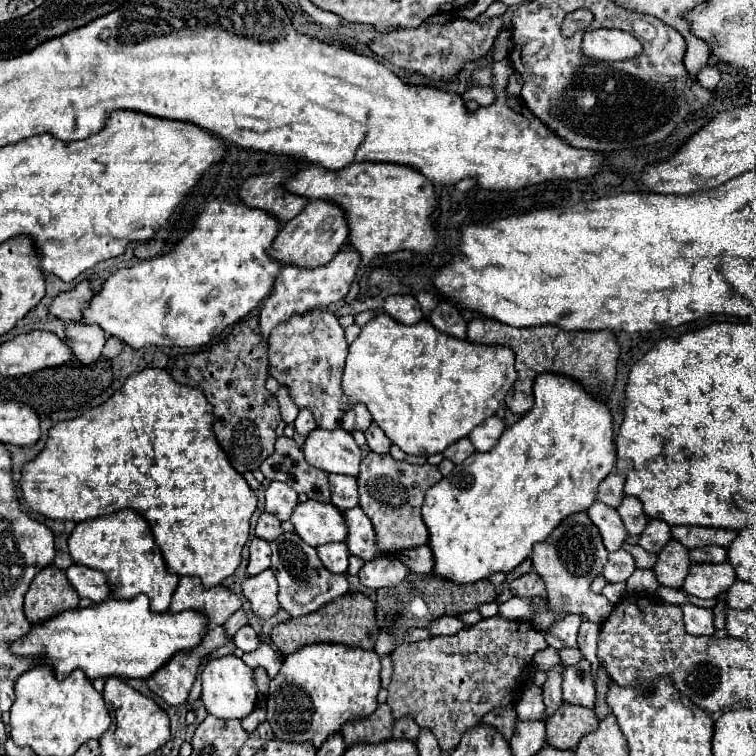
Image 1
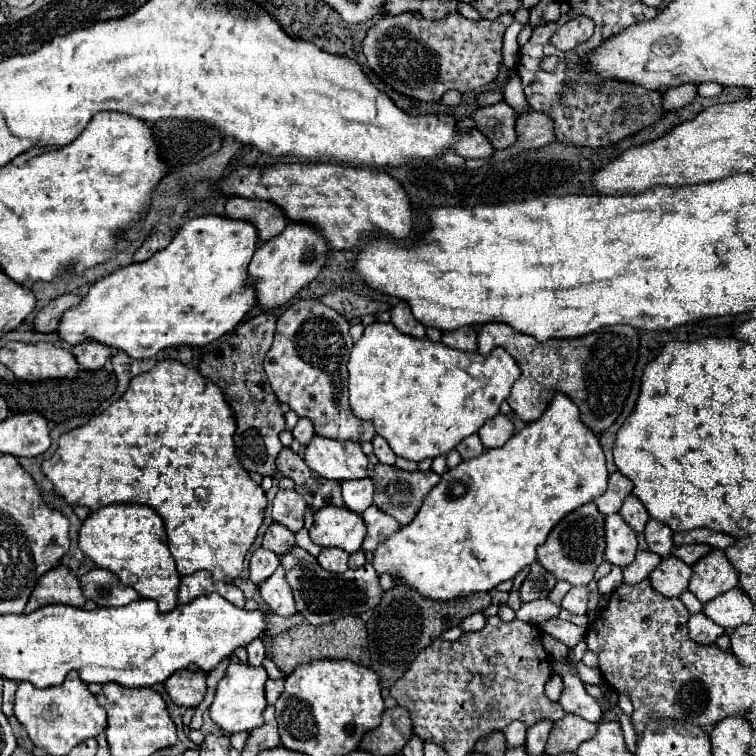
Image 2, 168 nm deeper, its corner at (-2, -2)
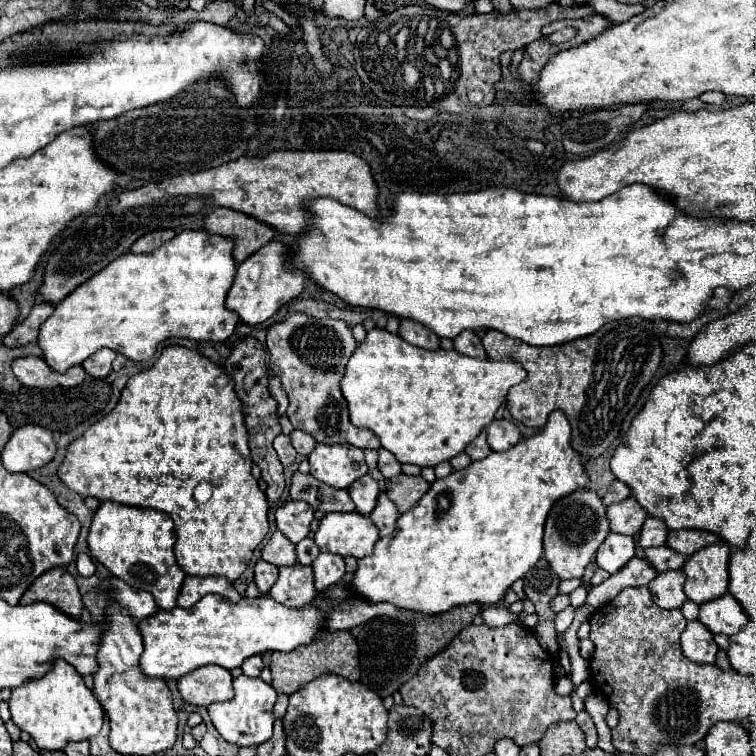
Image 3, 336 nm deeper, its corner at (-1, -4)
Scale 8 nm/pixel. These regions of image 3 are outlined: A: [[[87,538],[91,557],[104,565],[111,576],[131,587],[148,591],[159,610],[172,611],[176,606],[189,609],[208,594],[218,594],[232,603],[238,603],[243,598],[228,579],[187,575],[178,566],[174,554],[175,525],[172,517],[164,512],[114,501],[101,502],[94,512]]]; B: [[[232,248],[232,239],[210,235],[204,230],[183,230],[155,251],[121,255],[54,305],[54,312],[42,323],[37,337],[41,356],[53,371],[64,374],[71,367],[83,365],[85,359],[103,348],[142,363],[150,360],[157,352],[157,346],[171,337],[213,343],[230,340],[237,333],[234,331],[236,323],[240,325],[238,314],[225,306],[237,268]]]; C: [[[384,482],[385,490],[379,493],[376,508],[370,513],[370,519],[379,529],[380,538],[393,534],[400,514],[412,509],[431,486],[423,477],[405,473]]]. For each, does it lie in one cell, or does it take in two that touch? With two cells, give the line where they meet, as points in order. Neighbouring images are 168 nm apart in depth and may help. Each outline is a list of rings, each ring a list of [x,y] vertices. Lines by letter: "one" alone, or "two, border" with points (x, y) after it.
A: two, border (187, 575), (182, 581), (176, 598), (177, 605)
B: one
C: two, border (384, 491), (393, 503), (401, 513)

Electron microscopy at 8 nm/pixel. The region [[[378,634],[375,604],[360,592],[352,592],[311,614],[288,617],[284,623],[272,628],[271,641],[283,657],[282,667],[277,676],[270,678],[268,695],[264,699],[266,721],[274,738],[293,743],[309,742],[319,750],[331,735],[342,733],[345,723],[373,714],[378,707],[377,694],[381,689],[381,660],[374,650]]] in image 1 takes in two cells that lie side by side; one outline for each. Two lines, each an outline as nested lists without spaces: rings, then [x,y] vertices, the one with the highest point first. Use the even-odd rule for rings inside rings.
[[[350,593],[344,598],[322,607],[311,614],[290,618],[279,623],[270,632],[271,641],[283,658],[314,643],[335,643],[351,648],[374,650],[378,640],[376,630],[375,604],[362,593]]]
[[[314,643],[283,658],[277,676],[270,678],[268,695],[264,699],[266,721],[269,722],[274,738],[293,743],[309,742],[319,750],[331,735],[342,733],[347,722],[363,719],[373,714],[377,707],[380,685],[380,655],[375,650],[351,648],[335,643]]]

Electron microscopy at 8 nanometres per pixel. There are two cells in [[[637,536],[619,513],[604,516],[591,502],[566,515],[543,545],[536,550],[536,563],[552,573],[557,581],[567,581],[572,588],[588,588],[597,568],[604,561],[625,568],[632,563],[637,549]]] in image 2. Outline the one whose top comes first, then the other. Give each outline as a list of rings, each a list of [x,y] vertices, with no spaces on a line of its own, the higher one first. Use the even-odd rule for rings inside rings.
[[[591,502],[566,515],[554,528],[543,545],[536,550],[536,563],[552,573],[557,581],[567,581],[572,588],[588,588],[597,568],[605,559],[605,516]]]
[[[619,513],[606,515],[604,519],[605,527],[605,559],[625,568],[632,563],[635,558],[637,549],[637,536],[634,529],[631,529],[627,522]]]

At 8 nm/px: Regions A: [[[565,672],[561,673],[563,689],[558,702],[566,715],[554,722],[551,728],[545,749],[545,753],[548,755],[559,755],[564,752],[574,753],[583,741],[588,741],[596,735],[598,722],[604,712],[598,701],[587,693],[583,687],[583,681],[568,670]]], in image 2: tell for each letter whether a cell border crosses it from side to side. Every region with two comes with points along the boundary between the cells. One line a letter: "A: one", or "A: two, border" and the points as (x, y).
A: two, border (565, 713), (574, 713), (597, 723)

